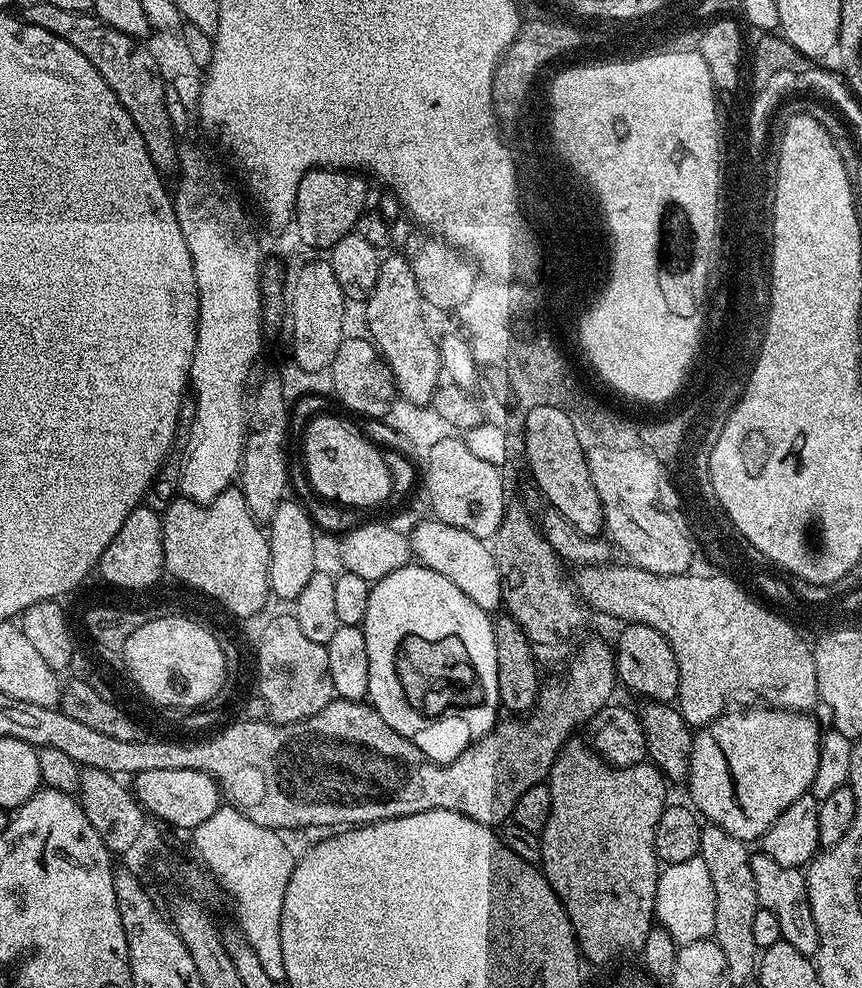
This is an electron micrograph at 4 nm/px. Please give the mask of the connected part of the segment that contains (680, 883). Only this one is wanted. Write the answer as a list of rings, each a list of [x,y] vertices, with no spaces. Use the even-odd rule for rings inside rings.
[[[700,855],[690,858],[690,862],[669,864],[661,871],[656,891],[655,919],[658,921],[659,927],[666,929],[670,938],[674,938],[677,946],[706,940],[712,936],[714,930],[714,882],[710,882],[710,870],[706,870],[706,862],[702,862]]]

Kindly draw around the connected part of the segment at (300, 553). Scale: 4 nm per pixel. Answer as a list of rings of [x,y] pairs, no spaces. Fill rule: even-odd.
[[[292,498],[285,500],[274,510],[272,519],[267,521],[268,542],[272,548],[270,558],[270,592],[280,600],[295,602],[302,586],[318,570],[316,564],[316,535],[318,529],[308,516],[308,509],[303,503],[295,504]]]

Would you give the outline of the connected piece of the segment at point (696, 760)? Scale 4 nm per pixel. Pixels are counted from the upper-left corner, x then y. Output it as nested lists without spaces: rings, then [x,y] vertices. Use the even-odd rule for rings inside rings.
[[[759,707],[748,708],[745,712],[728,710],[717,720],[712,720],[710,723],[703,725],[692,737],[692,752],[689,754],[689,770],[686,777],[686,785],[688,784],[688,792],[692,795],[693,801],[691,800],[691,803],[694,805],[695,811],[707,823],[716,824],[722,830],[726,830],[726,834],[745,842],[759,841],[766,834],[766,830],[770,830],[770,826],[778,818],[778,814],[782,814],[782,810],[786,810],[786,806],[790,806],[790,802],[809,795],[814,782],[814,770],[818,770],[818,754],[820,753],[820,738],[822,735],[822,728],[816,725],[818,720],[815,715],[808,715],[801,711],[789,712],[787,708]]]

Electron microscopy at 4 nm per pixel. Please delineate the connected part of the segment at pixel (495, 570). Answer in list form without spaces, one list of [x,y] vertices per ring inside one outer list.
[[[420,518],[410,531],[410,543],[415,563],[424,568],[434,570],[434,574],[442,574],[449,582],[454,582],[470,602],[474,602],[489,614],[501,607],[504,595],[500,585],[500,561],[497,553],[488,549],[485,541],[474,534],[466,534],[466,530],[458,530],[458,526],[450,526],[435,518]]]

